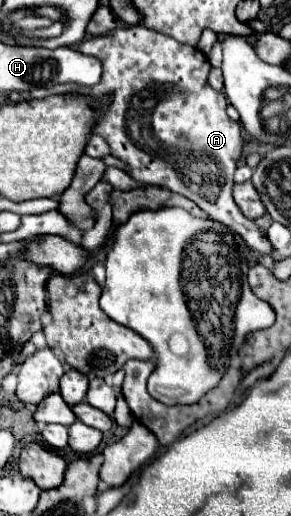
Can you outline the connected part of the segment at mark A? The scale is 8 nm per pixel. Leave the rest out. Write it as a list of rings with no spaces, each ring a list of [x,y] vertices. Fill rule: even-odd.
[[[143,25],[135,27],[119,27],[111,35],[89,37],[77,45],[77,51],[83,55],[97,57],[103,65],[101,81],[93,87],[81,87],[75,83],[53,85],[53,87],[39,87],[31,91],[31,97],[41,99],[47,95],[65,95],[65,93],[81,93],[91,95],[95,99],[103,95],[113,95],[113,103],[105,107],[99,123],[95,125],[93,133],[101,135],[111,145],[111,155],[125,161],[131,171],[129,175],[141,183],[159,185],[191,199],[201,211],[205,211],[211,219],[229,225],[235,233],[255,251],[271,255],[271,243],[267,243],[265,231],[261,231],[251,219],[243,217],[239,207],[233,201],[231,187],[233,187],[233,173],[237,161],[241,157],[243,137],[241,127],[237,121],[231,121],[225,113],[227,99],[223,93],[215,91],[207,83],[207,73],[211,69],[207,57],[191,45],[183,45],[171,37],[165,37],[153,29]]]

